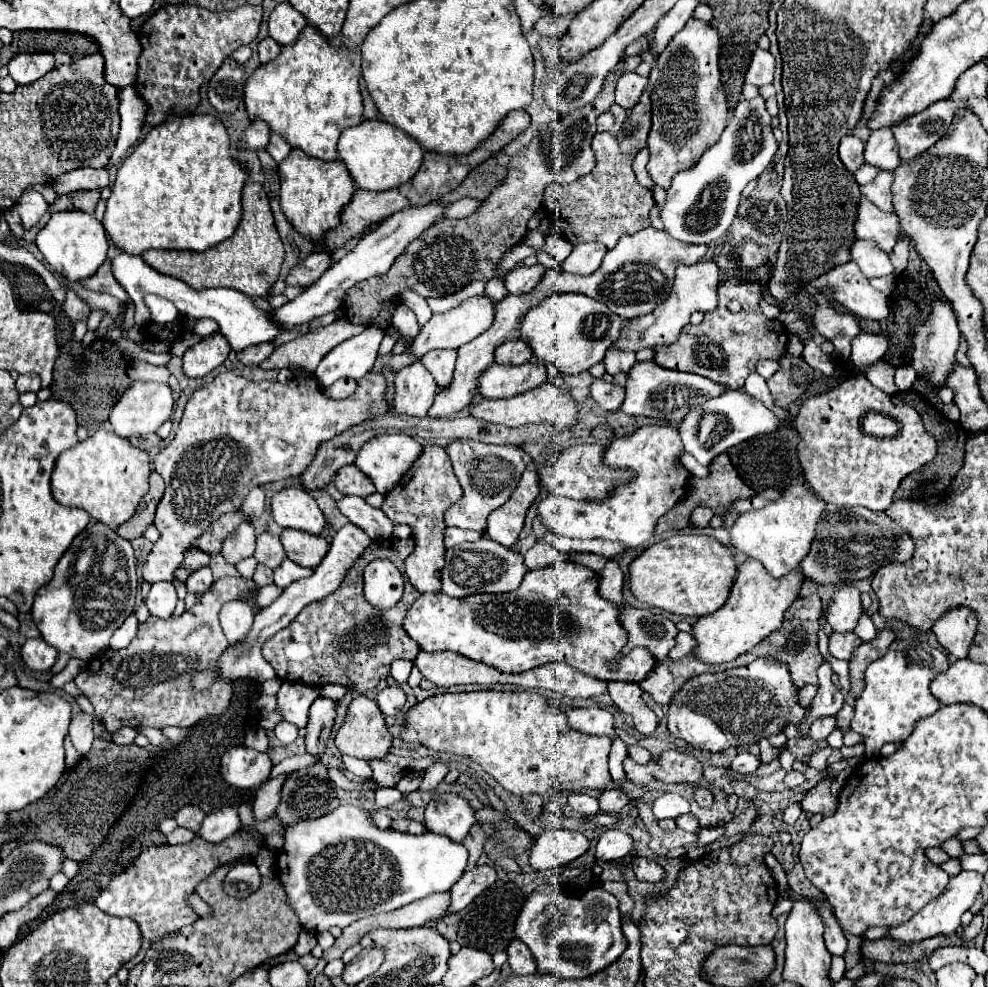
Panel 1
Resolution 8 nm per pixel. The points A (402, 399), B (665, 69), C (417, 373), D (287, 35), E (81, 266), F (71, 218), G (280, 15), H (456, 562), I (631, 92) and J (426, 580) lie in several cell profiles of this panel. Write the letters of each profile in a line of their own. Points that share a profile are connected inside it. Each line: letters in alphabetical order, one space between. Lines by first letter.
A C
B
D G
E F
H
I
J

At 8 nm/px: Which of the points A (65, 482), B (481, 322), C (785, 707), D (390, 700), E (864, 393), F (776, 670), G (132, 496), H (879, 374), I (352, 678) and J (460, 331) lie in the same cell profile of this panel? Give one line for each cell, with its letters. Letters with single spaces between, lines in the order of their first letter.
A G
B J
C F
D
E
H
I

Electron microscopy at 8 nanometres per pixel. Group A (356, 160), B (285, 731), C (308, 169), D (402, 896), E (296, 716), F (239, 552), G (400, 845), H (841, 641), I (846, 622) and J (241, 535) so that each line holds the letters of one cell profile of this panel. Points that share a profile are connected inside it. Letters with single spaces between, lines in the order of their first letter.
A
B
C
D G
E
F J
H
I

